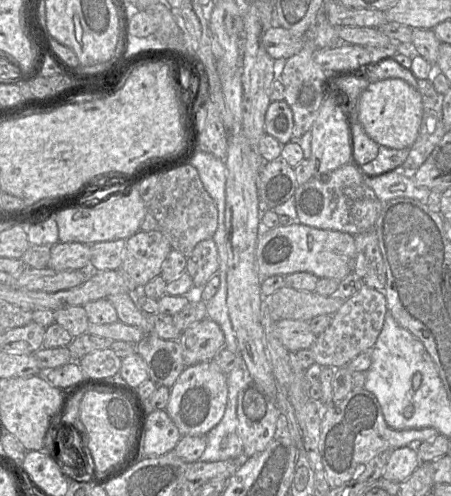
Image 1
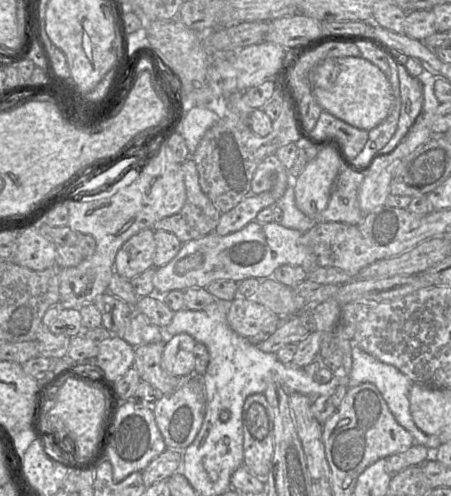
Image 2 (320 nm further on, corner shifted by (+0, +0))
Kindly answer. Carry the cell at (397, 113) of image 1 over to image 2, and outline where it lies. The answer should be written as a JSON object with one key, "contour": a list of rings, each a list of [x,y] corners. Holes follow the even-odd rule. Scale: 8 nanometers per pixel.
{"contour":[[[361,57],[329,58],[311,69],[310,86],[322,108],[349,125],[371,130],[382,123],[394,104],[392,87],[385,74]]]}

